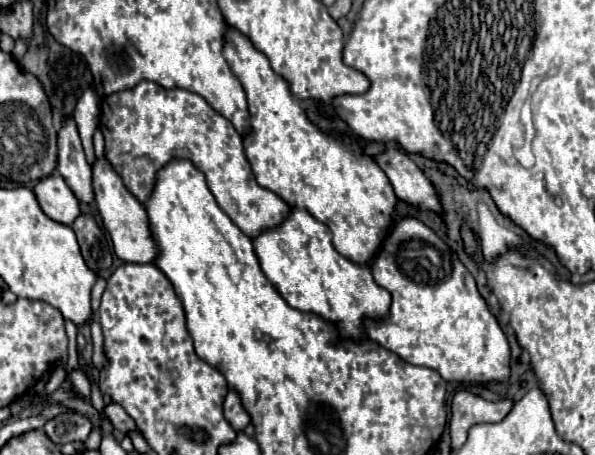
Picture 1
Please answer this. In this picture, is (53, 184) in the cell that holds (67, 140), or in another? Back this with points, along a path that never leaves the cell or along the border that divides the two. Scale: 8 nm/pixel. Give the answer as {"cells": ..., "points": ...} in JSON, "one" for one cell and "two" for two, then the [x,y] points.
{"cells":"two","points":[[56,171],[59,172],[59,174],[64,178],[64,181],[68,184],[68,187],[72,189],[74,195],[78,198],[78,201],[80,202]]}

